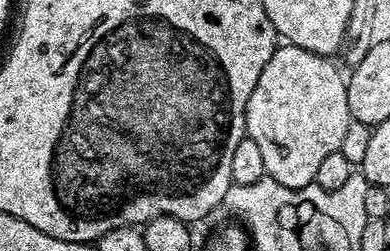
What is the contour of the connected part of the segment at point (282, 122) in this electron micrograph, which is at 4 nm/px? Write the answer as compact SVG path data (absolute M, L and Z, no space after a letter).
M290 43L280 44L269 63L265 63L265 71L261 71L261 79L257 79L257 87L253 87L253 95L249 95L246 136L251 137L261 150L266 176L285 187L300 189L312 184L318 178L315 176L322 171L323 164L340 152L352 121L347 83L344 74L339 74L333 62L331 57L322 57L320 53Z

